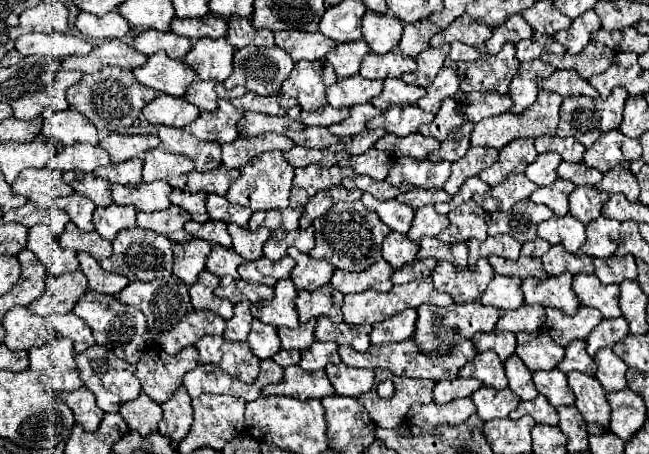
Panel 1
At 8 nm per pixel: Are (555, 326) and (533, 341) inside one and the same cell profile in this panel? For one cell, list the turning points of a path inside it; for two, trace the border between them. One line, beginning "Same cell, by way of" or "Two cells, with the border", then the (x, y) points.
Two cells, with the border (543, 329), (550, 335), (550, 338), (552, 338), (552, 340), (556, 341), (556, 344), (563, 346), (565, 349)

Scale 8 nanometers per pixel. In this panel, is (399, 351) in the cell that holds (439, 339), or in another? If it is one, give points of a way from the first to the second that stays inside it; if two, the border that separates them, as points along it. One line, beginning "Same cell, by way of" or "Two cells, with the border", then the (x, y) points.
Two cells, with the border (413, 337), (424, 350), (430, 350), (433, 353), (443, 353), (444, 350), (450, 349), (452, 342), (472, 339)

